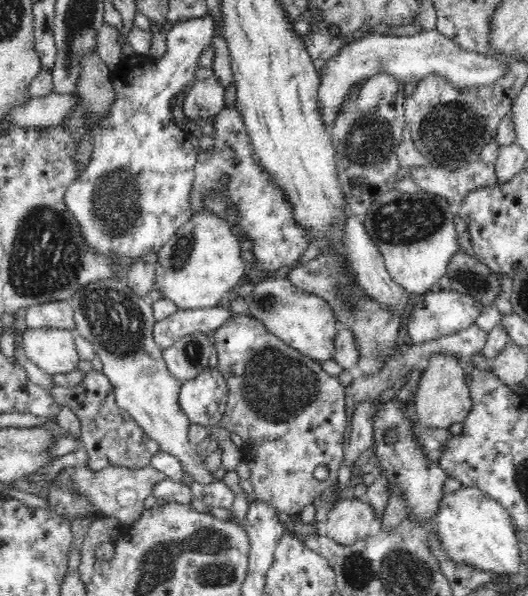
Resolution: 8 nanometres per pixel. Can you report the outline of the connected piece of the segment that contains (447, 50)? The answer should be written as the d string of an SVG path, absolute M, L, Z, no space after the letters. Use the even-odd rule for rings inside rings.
M425 31L413 36L391 36L369 34L345 45L333 59L321 69L321 84L318 90L319 110L327 131L332 127L343 107L341 103L349 100L349 91L355 83L368 80L381 71L390 73L401 84L421 82L427 75L438 75L447 79L457 90L475 90L491 87L508 73L507 64L493 56L461 49L454 41L435 31Z

